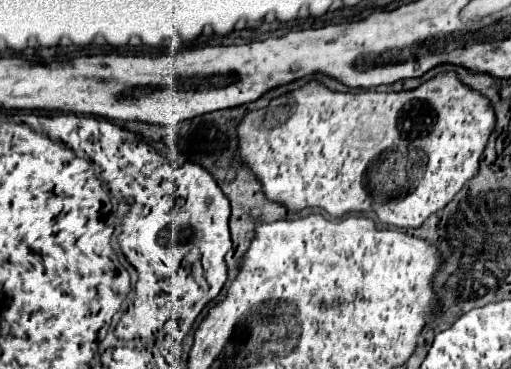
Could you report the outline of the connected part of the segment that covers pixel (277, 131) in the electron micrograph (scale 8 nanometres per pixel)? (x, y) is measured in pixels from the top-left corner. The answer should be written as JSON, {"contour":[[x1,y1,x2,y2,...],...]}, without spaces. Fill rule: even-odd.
{"contour":[[454,73,440,75,408,93,334,93,326,87,318,93,318,89,308,83,294,93,272,99,266,109,252,111,244,117,238,127,238,155,264,183,264,193,288,209,322,207,332,217,340,217,350,209,372,209,380,223,406,229,420,227,476,175,480,155,492,129,494,111,490,101,462,85],[420,157,426,157,426,167,418,177]]}

